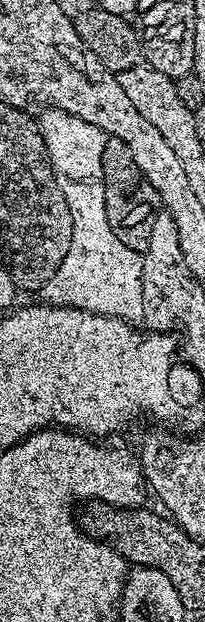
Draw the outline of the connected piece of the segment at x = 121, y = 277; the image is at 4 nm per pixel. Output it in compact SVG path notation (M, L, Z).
M47 107L42 112L43 114L38 114L37 117L41 135L44 136L52 171L55 172L61 194L65 195L73 221L72 245L64 257L63 268L45 283L41 292L42 300L49 305L60 305L66 309L84 309L90 313L100 313L106 317L122 317L124 321L134 322L143 315L141 299L143 263L139 259L131 261L133 250L125 247L125 243L121 243L121 239L113 235L113 227L109 227L109 219L105 215L105 183L101 167L101 151L105 151L108 136L97 127L93 127L93 123L85 123L77 115L69 115L64 109Z

